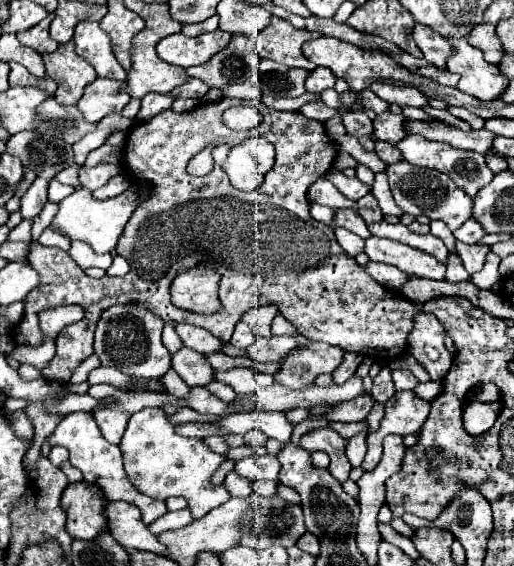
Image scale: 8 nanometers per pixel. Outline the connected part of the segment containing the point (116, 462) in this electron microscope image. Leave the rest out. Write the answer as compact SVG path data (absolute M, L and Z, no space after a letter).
M70 413L62 419L62 423L58 425L58 429L54 431L54 435L50 437L50 445L62 445L70 451L70 463L82 471L84 475L84 481L96 485L102 489L104 497L108 501L126 501L126 503L132 503L136 505L140 511L142 511L142 519L146 525L150 525L154 519L162 517L168 509L166 509L166 503L164 501L156 501L156 499L150 499L146 497L144 493L140 493L130 481L128 481L128 475L124 471L124 465L122 465L122 455L120 455L120 449L112 443L108 443L94 417L88 415L88 413Z

